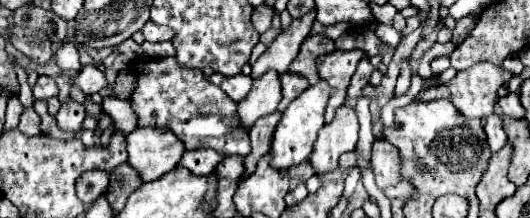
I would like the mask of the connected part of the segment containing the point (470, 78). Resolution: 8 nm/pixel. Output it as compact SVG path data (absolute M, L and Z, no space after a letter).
M488 62L482 64L474 64L462 72L458 72L450 82L442 84L442 86L434 86L428 90L422 90L414 102L428 102L428 100L436 100L436 98L448 98L452 100L452 104L456 106L456 110L460 110L460 114L464 114L466 118L488 118L494 112L494 102L496 102L496 90L506 84L512 78L510 72L506 72L500 66L492 66Z

